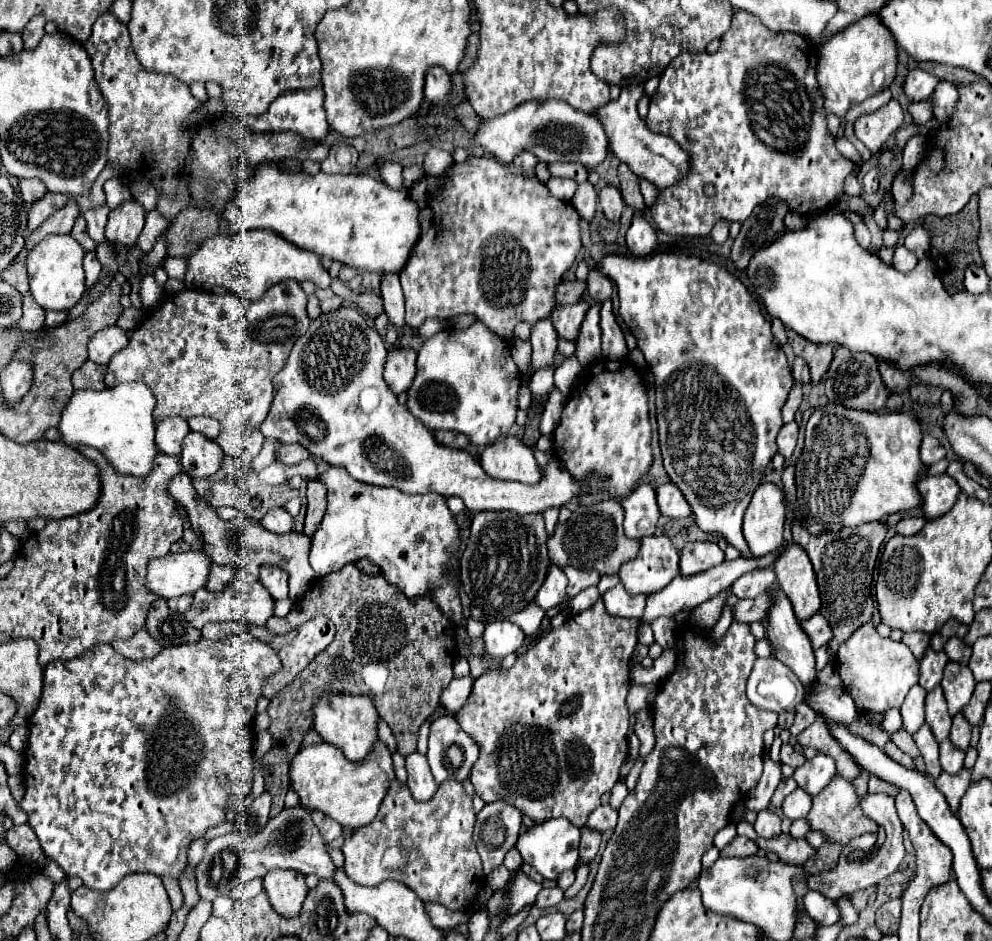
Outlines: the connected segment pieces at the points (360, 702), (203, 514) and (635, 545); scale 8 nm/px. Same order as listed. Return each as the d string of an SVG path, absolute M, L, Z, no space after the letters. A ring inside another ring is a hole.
M323 695L313 709L313 729L323 737L323 741L339 747L349 761L361 761L373 751L379 741L377 723L379 713L367 695Z
M181 471L179 475L175 475L175 479L169 483L169 493L171 497L181 503L187 511L191 529L195 531L201 551L217 565L229 565L229 567L263 567L263 565L273 565L279 567L283 571L287 571L289 575L289 599L297 601L305 591L307 585L313 577L311 573L311 565L307 561L309 555L309 547L311 547L311 537L307 537L305 533L285 533L285 535L275 535L267 529L261 527L259 521L249 519L247 515L239 515L231 521L223 521L213 507L209 507L193 489L191 479L187 477L185 471Z
M609 499L589 507L577 507L567 523L557 525L555 533L549 537L547 547L551 561L557 567L577 567L577 569L597 569L601 575L613 575L619 567L637 557L639 553L639 539L629 539L623 533L623 507L619 501Z

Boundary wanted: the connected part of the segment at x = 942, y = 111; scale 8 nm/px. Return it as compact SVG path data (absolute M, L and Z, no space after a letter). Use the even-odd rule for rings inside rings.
M941 81L931 95L931 107L933 107L933 117L939 123L947 123L951 115L955 113L955 103L957 103L957 89L949 81Z

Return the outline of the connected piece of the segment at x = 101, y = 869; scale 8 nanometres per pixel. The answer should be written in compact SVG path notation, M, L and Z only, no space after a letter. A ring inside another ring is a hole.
M249 633L231 635L221 641L199 639L199 643L183 643L175 647L165 647L157 657L133 661L115 653L111 645L99 647L83 659L69 661L49 661L45 667L43 695L37 711L29 721L29 745L25 749L25 797L21 801L23 811L29 813L29 825L41 841L43 853L55 859L67 875L77 875L83 879L83 885L107 891L113 889L129 873L153 873L153 875L173 875L181 877L187 867L187 847L191 841L205 835L209 827L215 827L225 821L225 809L229 803L251 793L253 785L253 717L257 699L267 677L281 671L279 655L263 641L255 639ZM177 711L179 717L171 717Z

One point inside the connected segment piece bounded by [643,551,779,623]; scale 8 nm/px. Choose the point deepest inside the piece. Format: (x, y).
(682, 593)

